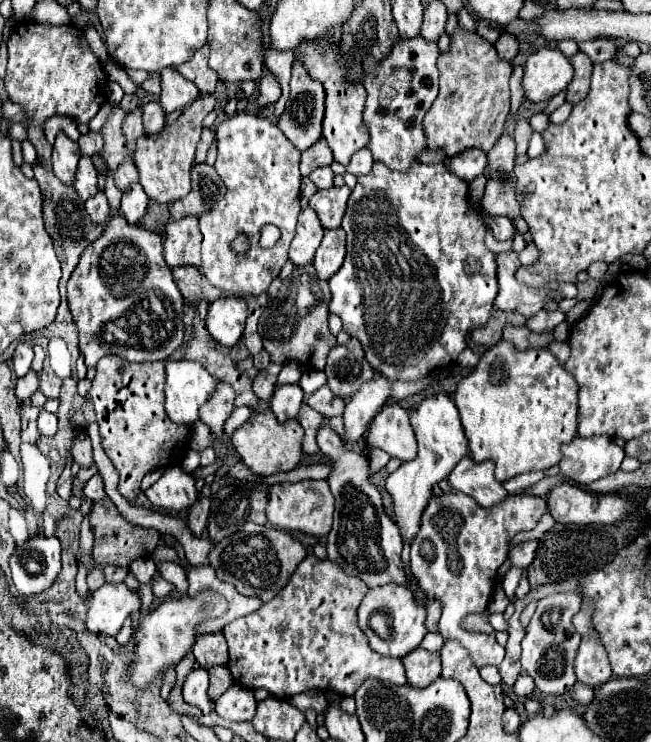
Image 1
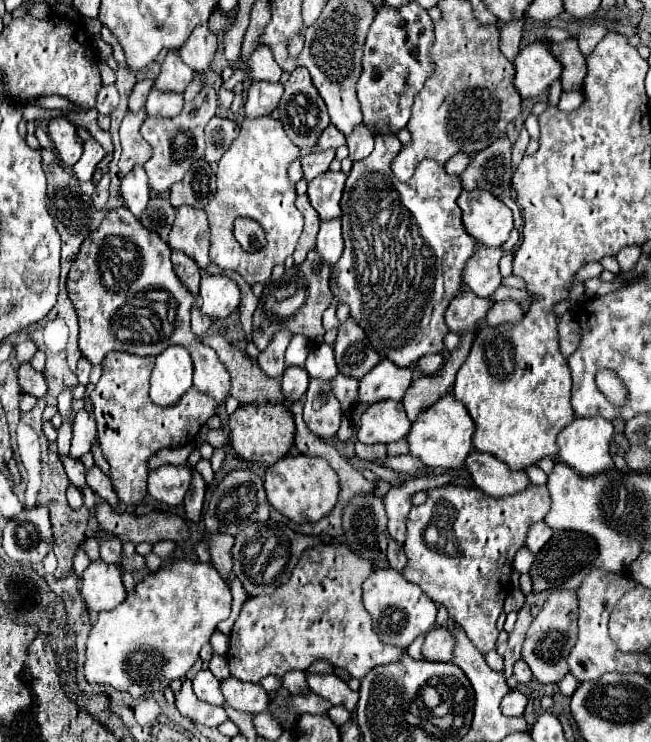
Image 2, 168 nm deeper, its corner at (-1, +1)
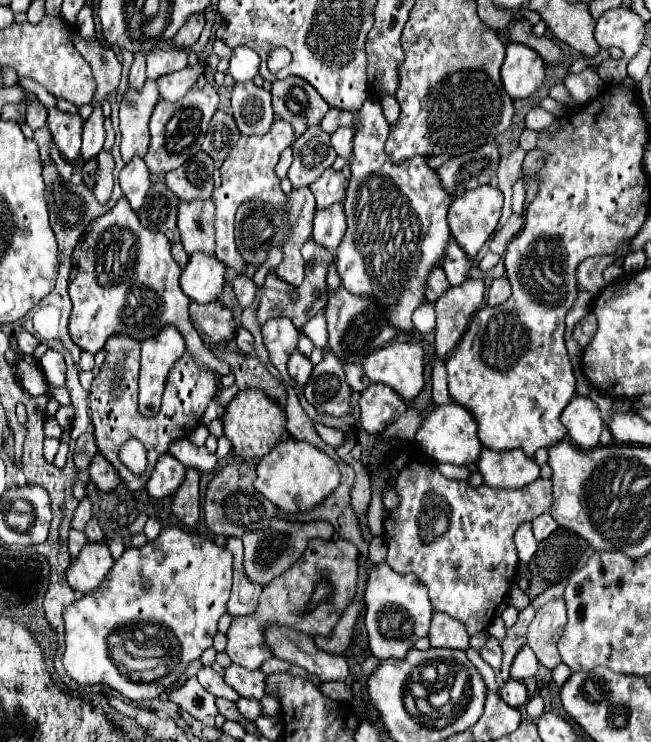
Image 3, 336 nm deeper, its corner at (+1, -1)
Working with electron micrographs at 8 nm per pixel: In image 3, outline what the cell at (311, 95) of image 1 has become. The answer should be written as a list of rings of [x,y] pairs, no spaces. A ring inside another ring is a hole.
[[[288,76],[272,84],[272,106],[276,116],[292,126],[296,138],[310,126],[320,124],[330,110],[322,96],[298,76]]]

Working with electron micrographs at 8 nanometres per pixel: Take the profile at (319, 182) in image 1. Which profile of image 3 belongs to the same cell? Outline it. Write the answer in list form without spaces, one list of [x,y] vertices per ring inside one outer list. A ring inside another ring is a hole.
[[[312,126],[306,134],[296,138],[292,150],[294,162],[288,168],[288,178],[294,188],[310,186],[336,160],[336,152],[330,146],[330,136],[322,132],[320,126]]]

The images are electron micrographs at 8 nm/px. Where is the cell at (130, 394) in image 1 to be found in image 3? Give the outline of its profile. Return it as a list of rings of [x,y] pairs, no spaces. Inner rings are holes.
[[[110,336],[108,342],[104,344],[106,350],[106,360],[100,368],[100,374],[94,378],[90,396],[88,396],[88,408],[90,408],[90,418],[94,426],[94,436],[98,444],[98,452],[104,454],[104,458],[116,468],[122,484],[130,492],[140,492],[144,490],[160,454],[164,454],[176,438],[186,438],[196,430],[200,424],[208,404],[212,402],[216,394],[216,378],[208,370],[200,370],[194,360],[184,354],[180,362],[172,368],[166,390],[162,396],[162,406],[160,412],[154,418],[144,418],[138,412],[136,406],[136,396],[138,396],[138,370],[140,370],[140,344],[128,336]],[[136,438],[144,444],[148,452],[148,466],[144,474],[134,474],[128,466],[120,462],[120,448],[130,440]]]

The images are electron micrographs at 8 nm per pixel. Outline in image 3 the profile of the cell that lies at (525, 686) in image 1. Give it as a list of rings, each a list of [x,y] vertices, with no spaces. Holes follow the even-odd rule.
[[[524,646],[524,648],[516,654],[516,658],[514,658],[514,664],[512,664],[512,668],[510,668],[510,676],[512,676],[514,680],[524,682],[524,680],[532,678],[532,676],[536,674],[536,670],[538,670],[538,660],[536,660],[534,652],[532,652],[528,646]]]

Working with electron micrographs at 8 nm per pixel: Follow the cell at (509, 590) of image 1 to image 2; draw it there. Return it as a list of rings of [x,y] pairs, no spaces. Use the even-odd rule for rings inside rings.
[[[522,546],[520,550],[518,550],[518,554],[516,554],[516,558],[514,558],[514,570],[516,572],[528,572],[530,570],[530,566],[532,566],[532,562],[534,562],[534,554],[526,548],[526,546]]]

